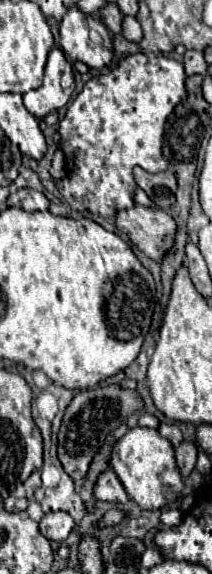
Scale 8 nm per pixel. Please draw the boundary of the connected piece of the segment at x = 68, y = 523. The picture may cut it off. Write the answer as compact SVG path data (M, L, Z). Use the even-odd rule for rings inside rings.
M46 513L40 521L40 533L50 539L50 541L58 541L58 543L64 543L66 537L70 535L72 527L74 527L74 521L68 513Z

